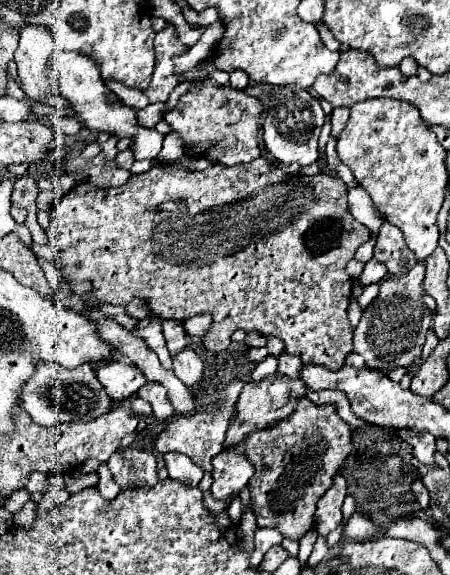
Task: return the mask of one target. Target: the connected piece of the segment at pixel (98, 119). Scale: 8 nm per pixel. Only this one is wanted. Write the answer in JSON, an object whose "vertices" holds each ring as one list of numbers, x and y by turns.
{"vertices":[[54,52,52,62,50,62,50,76,54,76,54,84,58,84,60,94,66,100,70,100,74,114,88,130,110,132,116,138,132,138,130,150,136,160,144,160,148,156,158,156,158,152,162,150,164,134,140,126,136,108,130,108,120,100,114,100,114,102,110,100,110,90,102,82,100,72,92,60,84,58,82,54,76,54,76,52]]}

